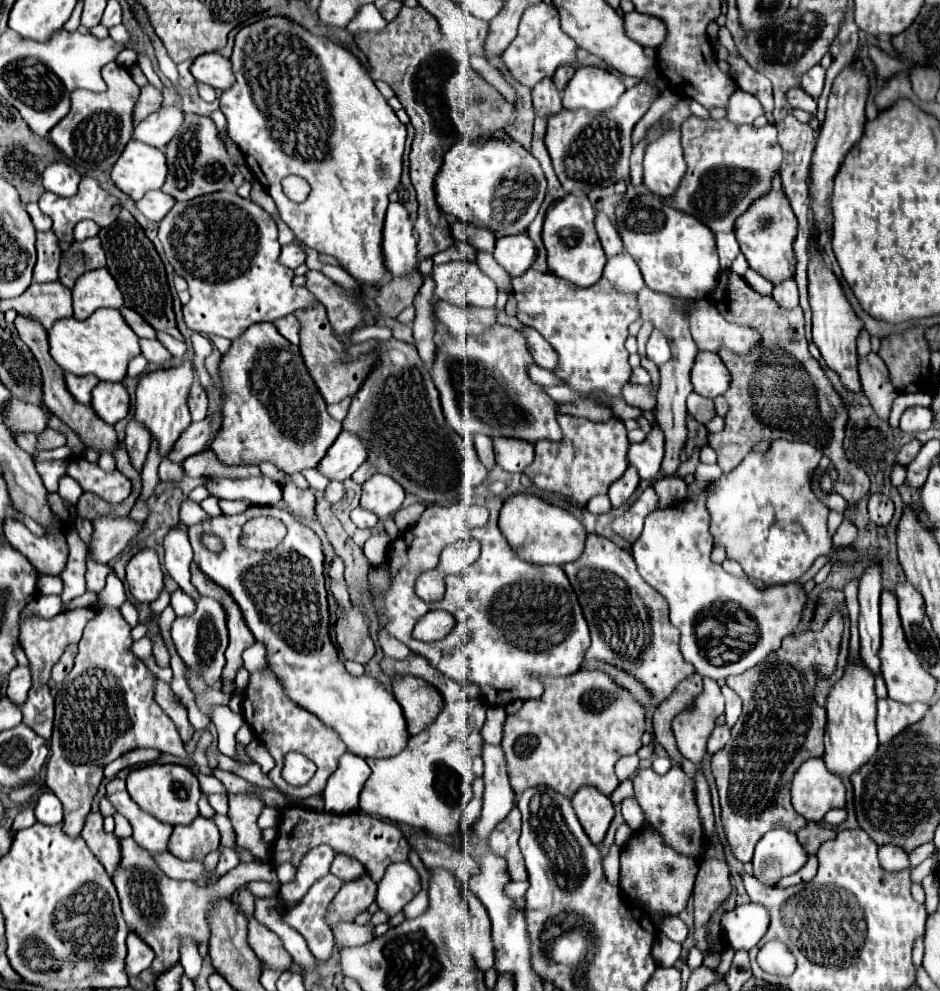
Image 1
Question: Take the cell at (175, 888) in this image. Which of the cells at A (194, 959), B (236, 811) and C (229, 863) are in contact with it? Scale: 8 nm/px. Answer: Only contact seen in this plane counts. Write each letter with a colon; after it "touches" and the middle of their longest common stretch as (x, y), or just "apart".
A: touches (180, 944)
B: touches (261, 861)
C: touches (230, 870)

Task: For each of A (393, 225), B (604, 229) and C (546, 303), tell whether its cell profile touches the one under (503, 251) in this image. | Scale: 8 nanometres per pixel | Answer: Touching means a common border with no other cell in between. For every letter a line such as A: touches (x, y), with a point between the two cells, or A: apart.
A: apart
B: apart
C: touches (521, 274)

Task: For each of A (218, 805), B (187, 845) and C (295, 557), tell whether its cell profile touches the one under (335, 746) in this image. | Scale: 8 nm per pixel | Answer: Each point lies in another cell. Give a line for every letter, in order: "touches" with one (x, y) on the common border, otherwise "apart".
A: apart
B: apart
C: touches (307, 709)

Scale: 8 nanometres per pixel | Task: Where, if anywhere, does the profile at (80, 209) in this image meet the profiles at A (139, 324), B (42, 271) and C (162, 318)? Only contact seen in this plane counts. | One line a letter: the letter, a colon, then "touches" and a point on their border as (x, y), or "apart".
A: apart
B: touches (55, 235)
C: touches (113, 221)

